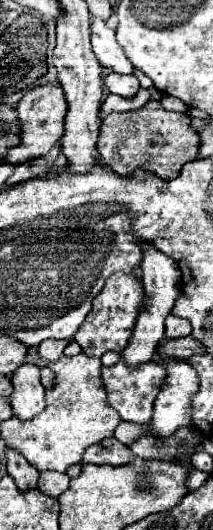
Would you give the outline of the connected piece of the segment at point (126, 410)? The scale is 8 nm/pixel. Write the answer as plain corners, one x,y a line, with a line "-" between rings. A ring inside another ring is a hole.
120,358
114,366
102,367
101,379
103,379
105,391
107,391
107,405
113,407
123,421
139,423
145,427
151,421
153,403
155,403
155,397
157,397
163,381
167,379
167,371
163,365
159,365
153,360
137,365
137,367
129,367
125,360

